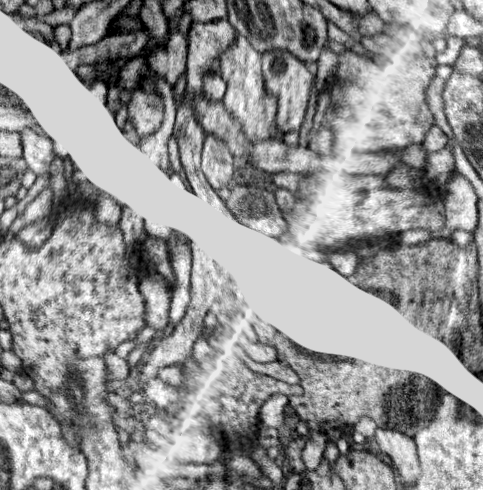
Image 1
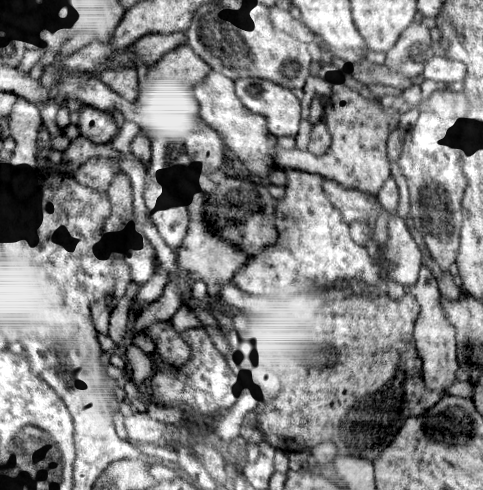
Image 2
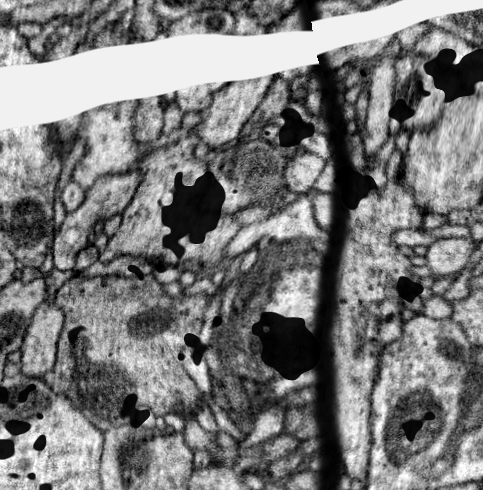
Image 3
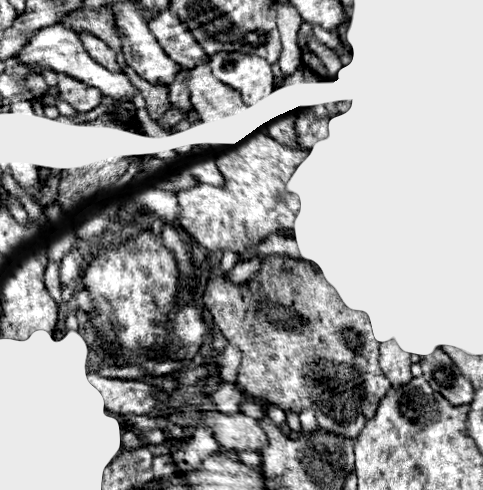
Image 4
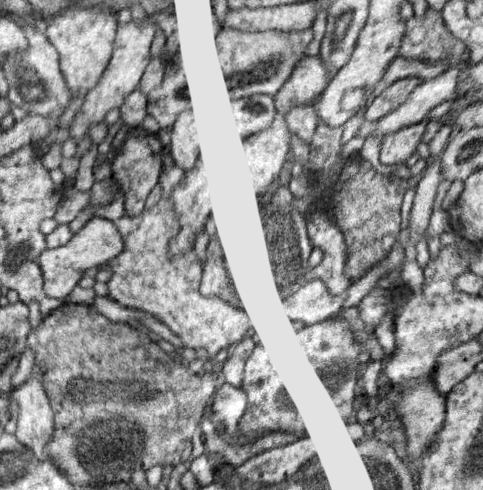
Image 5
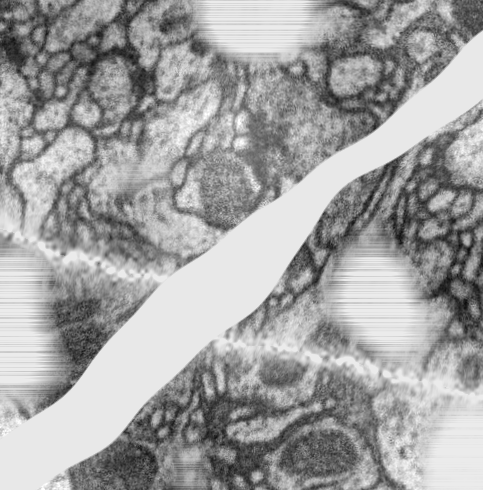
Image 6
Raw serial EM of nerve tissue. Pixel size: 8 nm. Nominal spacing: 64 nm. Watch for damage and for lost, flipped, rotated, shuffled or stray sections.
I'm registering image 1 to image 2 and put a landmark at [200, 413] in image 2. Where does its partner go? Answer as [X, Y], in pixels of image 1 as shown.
[237, 414]

